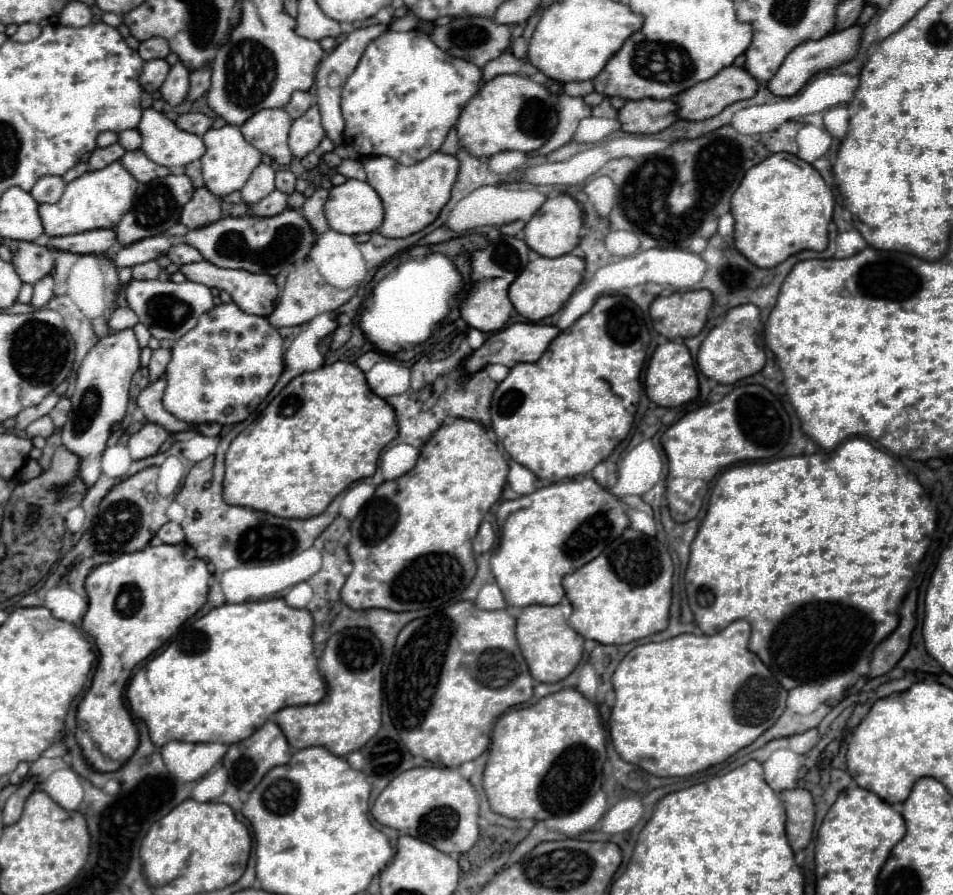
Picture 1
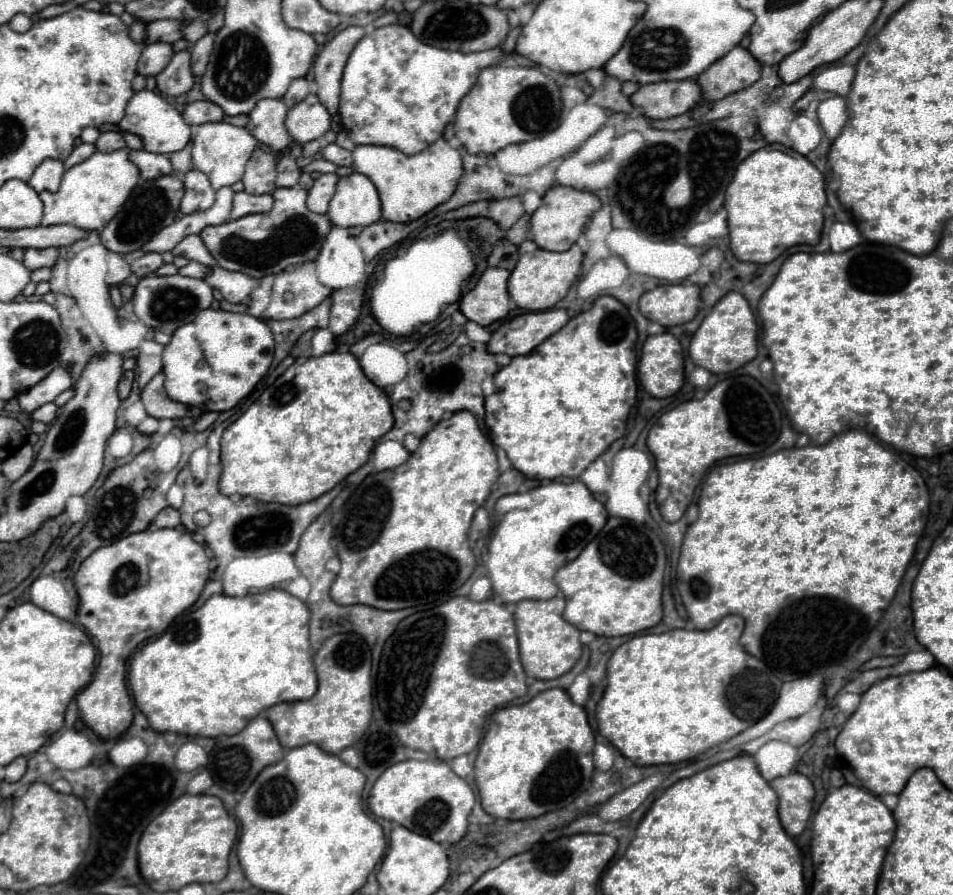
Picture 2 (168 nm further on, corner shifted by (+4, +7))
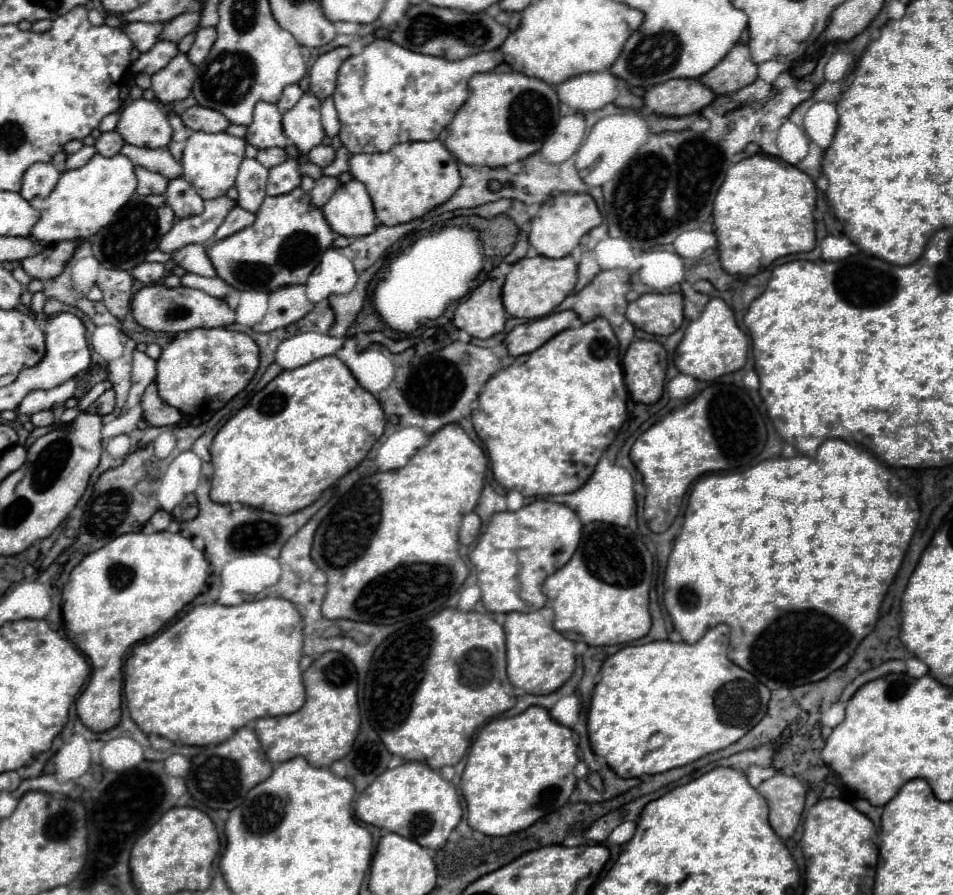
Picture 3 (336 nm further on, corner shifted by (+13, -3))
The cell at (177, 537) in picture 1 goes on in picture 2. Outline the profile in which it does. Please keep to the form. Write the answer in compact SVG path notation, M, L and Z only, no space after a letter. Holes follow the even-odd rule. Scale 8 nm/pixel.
M163 508L157 516L155 516L155 520L153 520L153 524L151 524L153 528L177 528L179 526L179 512L175 510L175 508Z

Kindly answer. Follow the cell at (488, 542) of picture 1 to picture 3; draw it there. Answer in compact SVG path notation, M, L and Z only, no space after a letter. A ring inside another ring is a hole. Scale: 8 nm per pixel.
M474 512L466 514L462 520L462 528L460 528L460 544L470 546L478 538L480 528L482 528L482 522L480 522L478 514L474 514Z

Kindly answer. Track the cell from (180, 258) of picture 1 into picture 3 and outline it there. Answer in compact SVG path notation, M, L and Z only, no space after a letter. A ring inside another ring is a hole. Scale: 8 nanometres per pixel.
M190 244L184 246L176 252L172 252L172 260L182 266L186 272L194 272L200 276L216 276L214 266L210 262L210 258L204 254L204 246L202 244Z

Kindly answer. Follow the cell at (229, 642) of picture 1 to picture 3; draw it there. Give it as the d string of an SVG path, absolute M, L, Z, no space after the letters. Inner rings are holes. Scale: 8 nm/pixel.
M264 598L264 600L254 600L254 602L244 602L240 606L222 606L222 604L202 604L194 606L186 616L176 620L172 626L166 630L158 632L152 640L136 644L132 648L132 654L126 660L124 666L124 696L126 704L130 710L132 720L140 726L144 734L156 734L162 736L170 742L178 744L188 744L188 746L208 746L208 744L220 744L226 742L238 728L254 722L256 718L262 716L284 716L300 710L304 706L304 682L302 682L302 670L300 670L300 658L302 658L302 624L300 624L300 614L296 606L284 598Z

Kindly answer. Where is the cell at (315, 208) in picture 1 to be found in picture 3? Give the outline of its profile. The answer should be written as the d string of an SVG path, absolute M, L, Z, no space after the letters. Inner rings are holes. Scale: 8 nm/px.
M328 176L318 178L316 184L314 184L314 188L312 188L312 192L310 192L310 202L312 202L312 206L314 206L314 208L322 208L322 206L330 200L330 196L334 194L334 190L336 190L338 186L340 186L338 178L328 178Z

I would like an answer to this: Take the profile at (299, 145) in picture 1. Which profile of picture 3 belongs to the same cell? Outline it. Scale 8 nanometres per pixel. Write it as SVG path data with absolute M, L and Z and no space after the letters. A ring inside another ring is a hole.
M306 92L300 102L284 114L282 128L300 154L308 154L308 150L322 144L324 128L320 124L320 100Z

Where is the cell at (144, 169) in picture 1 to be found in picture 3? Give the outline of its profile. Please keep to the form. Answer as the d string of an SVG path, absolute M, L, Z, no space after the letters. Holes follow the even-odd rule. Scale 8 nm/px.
M136 166L136 176L138 176L138 194L164 194L168 186L168 178L164 178L158 172L150 172L142 166Z

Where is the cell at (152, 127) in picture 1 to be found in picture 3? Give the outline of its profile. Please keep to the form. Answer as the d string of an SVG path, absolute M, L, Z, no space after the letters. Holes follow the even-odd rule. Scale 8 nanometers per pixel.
M144 98L130 102L122 110L116 132L126 144L140 148L166 148L172 140L172 126L166 114Z

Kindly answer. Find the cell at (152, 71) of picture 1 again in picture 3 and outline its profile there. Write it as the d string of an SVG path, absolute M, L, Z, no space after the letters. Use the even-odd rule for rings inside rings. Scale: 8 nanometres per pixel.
M160 40L148 52L140 54L140 58L130 66L130 72L132 72L132 76L138 76L138 74L150 74L152 76L158 70L162 70L176 54L178 54L176 44Z

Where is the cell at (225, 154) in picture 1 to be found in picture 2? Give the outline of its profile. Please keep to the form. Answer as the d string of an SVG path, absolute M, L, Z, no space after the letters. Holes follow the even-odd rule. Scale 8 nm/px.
M211 122L211 124L201 124L197 128L197 134L193 138L193 166L201 172L207 174L211 186L215 190L223 186L231 186L241 180L245 164L253 150L257 148L257 140L249 134L247 128L237 128L229 122Z

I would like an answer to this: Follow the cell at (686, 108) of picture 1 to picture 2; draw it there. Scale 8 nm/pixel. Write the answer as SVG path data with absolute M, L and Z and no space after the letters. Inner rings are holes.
M735 46L727 56L711 64L697 76L697 84L703 90L705 100L721 100L733 92L739 92L761 78L761 64L751 56L747 48Z

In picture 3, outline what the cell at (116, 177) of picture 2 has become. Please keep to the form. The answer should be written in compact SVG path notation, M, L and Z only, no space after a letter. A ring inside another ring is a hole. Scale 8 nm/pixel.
M94 154L88 164L78 170L62 172L56 188L48 198L34 198L30 204L40 212L40 220L32 228L32 236L46 242L62 242L62 240L88 240L100 228L108 226L116 212L132 198L136 190L134 164L116 154L112 158Z

